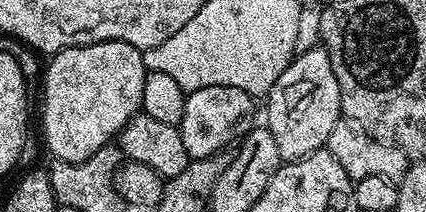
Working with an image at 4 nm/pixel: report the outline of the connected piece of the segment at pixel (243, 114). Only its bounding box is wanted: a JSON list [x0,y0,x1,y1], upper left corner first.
[177,84,253,160]

